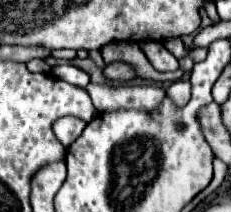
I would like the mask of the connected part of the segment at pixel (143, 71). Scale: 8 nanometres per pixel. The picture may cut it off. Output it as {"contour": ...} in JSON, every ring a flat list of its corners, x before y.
{"contour":[[111,42,111,44,107,44,107,46,101,48,101,54,103,54,105,64,123,62,123,64,129,64,129,66,137,68,137,72,135,72,137,78,147,78,147,80,161,82,175,82,183,76,183,70,181,69,174,72,157,72,151,66,145,54,139,50,137,42]]}

